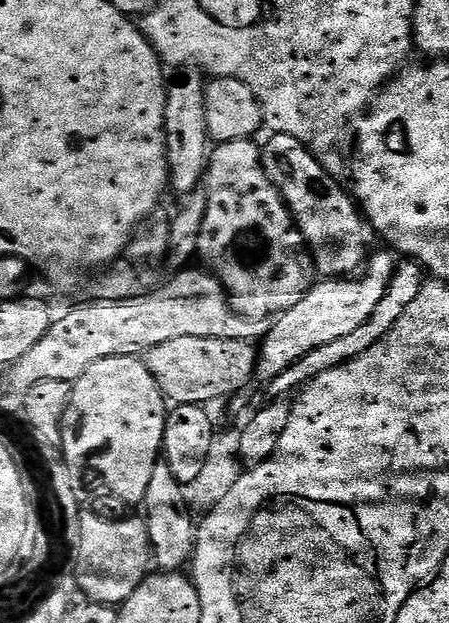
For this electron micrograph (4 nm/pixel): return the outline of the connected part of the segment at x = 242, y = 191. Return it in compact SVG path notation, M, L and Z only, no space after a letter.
M254 139L233 140L210 149L205 173L207 205L198 251L223 283L232 308L247 318L282 312L313 283L311 253L282 194L265 174L261 148L255 143Z

